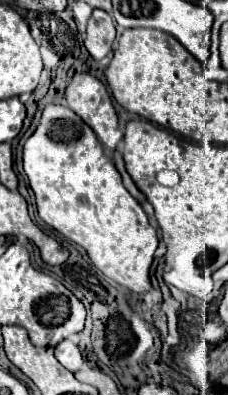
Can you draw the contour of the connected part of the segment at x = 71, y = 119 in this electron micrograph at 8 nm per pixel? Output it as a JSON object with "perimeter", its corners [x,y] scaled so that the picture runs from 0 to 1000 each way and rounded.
{"perimeter":[[[206,266],[180,291],[180,311],[154,337],[110,357],[101,372],[101,428],[127,448],[127,468],[154,489],[171,549],[259,585],[276,600],[311,605],[382,635],[399,661],[478,706],[583,742],[636,742],[662,732],[654,676],[671,666],[671,641],[689,630],[689,585],[662,575],[645,539],[539,473],[531,443],[496,408],[461,387],[452,367],[417,352],[417,337],[382,311],[364,311],[303,271]]]}

